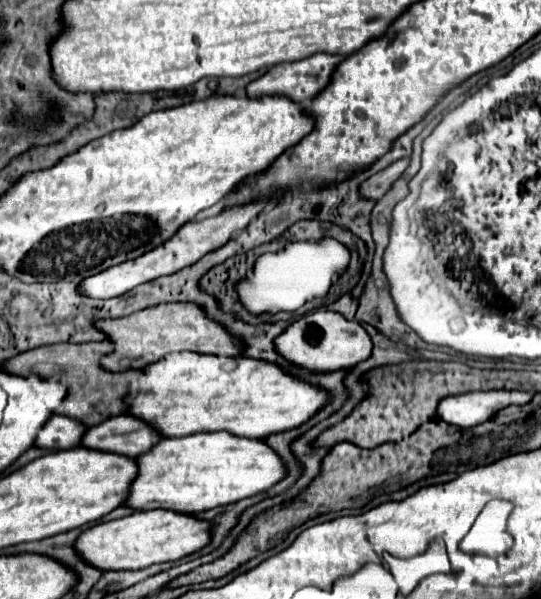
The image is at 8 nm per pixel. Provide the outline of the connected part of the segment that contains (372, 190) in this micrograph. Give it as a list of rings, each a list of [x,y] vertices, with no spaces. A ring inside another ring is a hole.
[[[402,158],[398,162],[394,162],[392,166],[388,166],[386,170],[374,174],[372,178],[368,178],[366,182],[362,182],[362,188],[360,188],[360,194],[362,198],[368,198],[368,200],[380,200],[392,186],[392,182],[396,178],[400,178],[400,174],[406,170],[408,166],[408,158]]]

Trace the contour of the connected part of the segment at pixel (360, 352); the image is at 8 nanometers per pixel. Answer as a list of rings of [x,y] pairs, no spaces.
[[[314,310],[292,322],[274,340],[274,346],[278,346],[278,352],[282,352],[282,356],[294,366],[306,368],[310,372],[334,372],[348,370],[354,368],[358,362],[364,362],[370,356],[372,340],[356,320],[346,320],[338,312]]]

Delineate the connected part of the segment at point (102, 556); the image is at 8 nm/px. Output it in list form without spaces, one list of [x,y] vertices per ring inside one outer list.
[[[148,510],[134,512],[130,516],[96,524],[84,530],[74,550],[90,566],[106,570],[142,570],[152,564],[180,560],[210,542],[210,522],[198,520],[188,514],[178,514],[172,510]]]

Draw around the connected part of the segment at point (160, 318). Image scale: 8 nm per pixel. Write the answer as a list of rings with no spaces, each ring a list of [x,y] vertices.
[[[158,304],[146,308],[142,312],[134,312],[124,318],[116,320],[102,320],[98,322],[102,334],[114,344],[112,352],[100,358],[100,366],[110,372],[124,372],[124,370],[138,370],[152,362],[158,362],[170,352],[190,350],[198,354],[214,354],[214,356],[238,356],[240,346],[218,322],[206,318],[206,314],[196,304]]]

